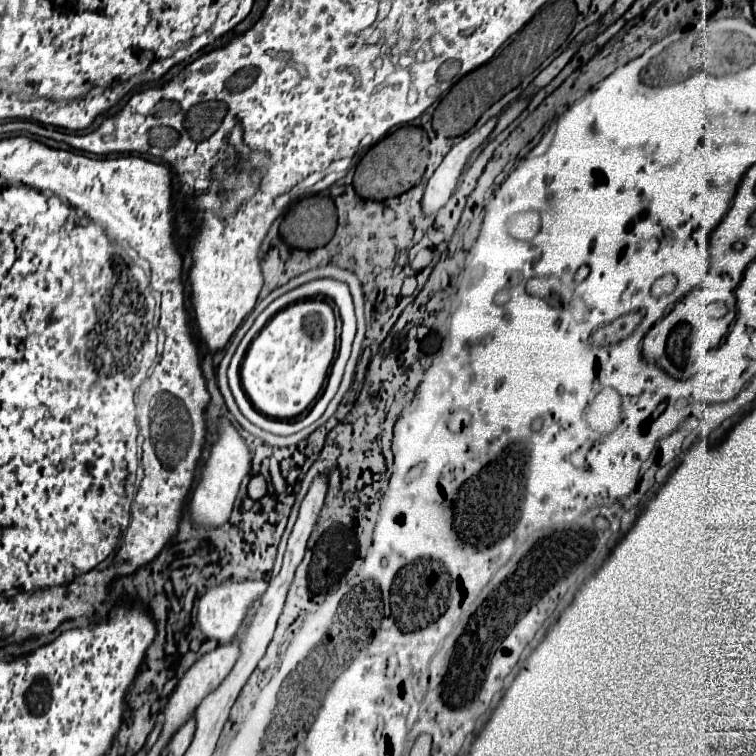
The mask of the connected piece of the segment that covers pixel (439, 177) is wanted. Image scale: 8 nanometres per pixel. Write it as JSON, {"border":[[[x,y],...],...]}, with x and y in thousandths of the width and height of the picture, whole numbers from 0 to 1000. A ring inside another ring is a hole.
{"border":[[[653,152],[635,171],[619,176],[606,192],[595,197],[595,202],[587,208],[587,213],[582,216],[582,221],[574,226],[574,231],[563,245],[563,255],[558,263],[561,282],[577,282],[595,263],[608,231],[619,218],[619,208],[648,181],[648,176],[659,163],[659,155],[661,152]]]}

